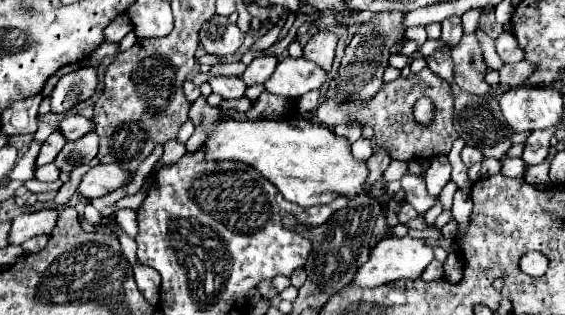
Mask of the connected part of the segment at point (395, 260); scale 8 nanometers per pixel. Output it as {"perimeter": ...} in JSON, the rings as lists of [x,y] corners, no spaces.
{"perimeter":[[[386,237],[376,247],[370,251],[370,259],[356,271],[352,279],[352,287],[362,287],[362,289],[372,289],[384,283],[392,283],[396,279],[418,279],[420,273],[426,269],[426,265],[434,259],[432,247],[426,247],[422,239],[412,239],[412,237]]]}

